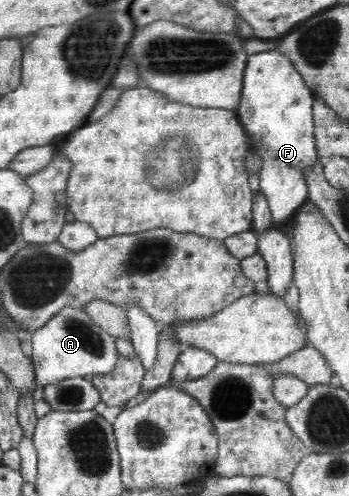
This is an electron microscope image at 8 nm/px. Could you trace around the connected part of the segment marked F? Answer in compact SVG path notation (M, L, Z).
M277 50L261 51L248 56L243 74L238 119L258 147L261 157L260 193L267 200L273 225L283 223L306 203L308 189L304 173L318 161L314 140L314 95L306 80L287 56Z

